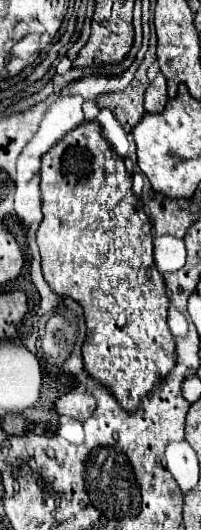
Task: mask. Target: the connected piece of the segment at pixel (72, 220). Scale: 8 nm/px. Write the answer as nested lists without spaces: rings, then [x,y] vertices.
[[[89,121],[75,127],[43,155],[41,201],[43,221],[37,231],[37,243],[43,277],[53,293],[75,299],[85,311],[85,371],[111,389],[127,413],[133,413],[141,399],[175,367],[175,341],[167,327],[169,299],[165,283],[153,261],[153,231],[149,217],[131,191],[131,175],[127,173],[123,159],[101,137],[99,123]]]

